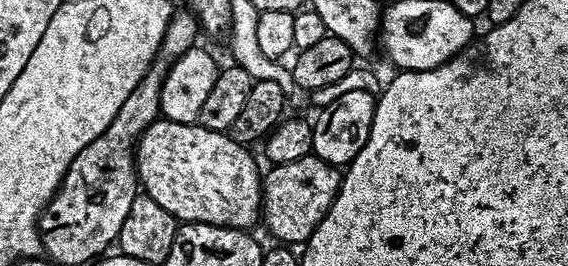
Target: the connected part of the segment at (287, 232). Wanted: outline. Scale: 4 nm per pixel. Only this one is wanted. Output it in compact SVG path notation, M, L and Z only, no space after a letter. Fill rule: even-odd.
M311 155L292 163L270 165L267 170L262 179L261 220L264 225L266 221L271 235L278 240L275 242L290 247L301 246L310 240L316 227L320 227L336 199L338 188L342 185L339 166L330 165L324 159Z

